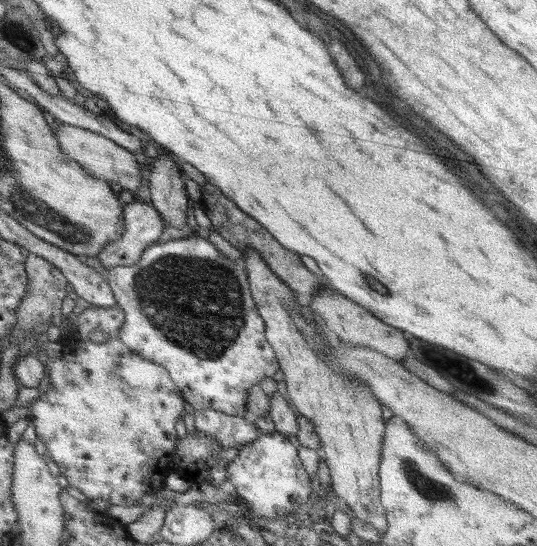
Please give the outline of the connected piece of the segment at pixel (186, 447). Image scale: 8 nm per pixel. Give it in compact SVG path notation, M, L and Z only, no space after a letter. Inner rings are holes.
M196 428L194 435L187 434L185 439L180 440L177 437L170 469L180 472L183 466L184 468L199 468L199 479L220 487L227 480L227 473L224 471L227 464L220 462L213 454L223 447L217 440Z

